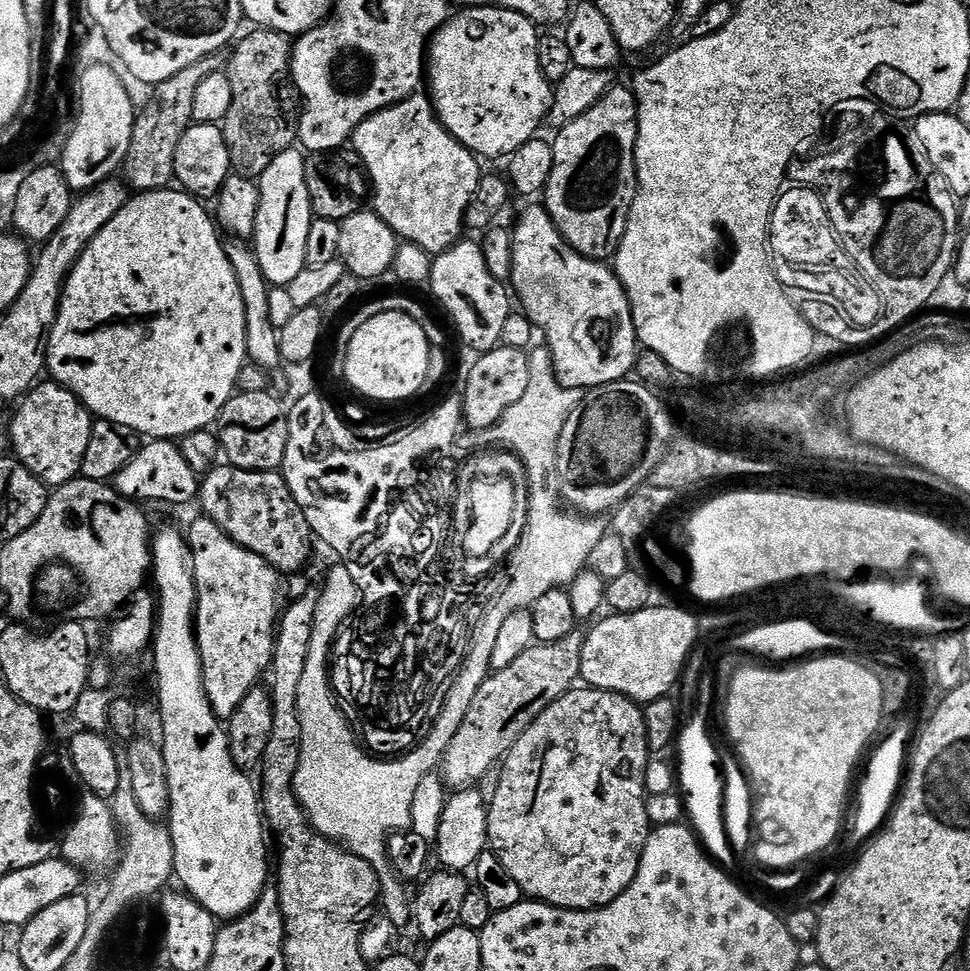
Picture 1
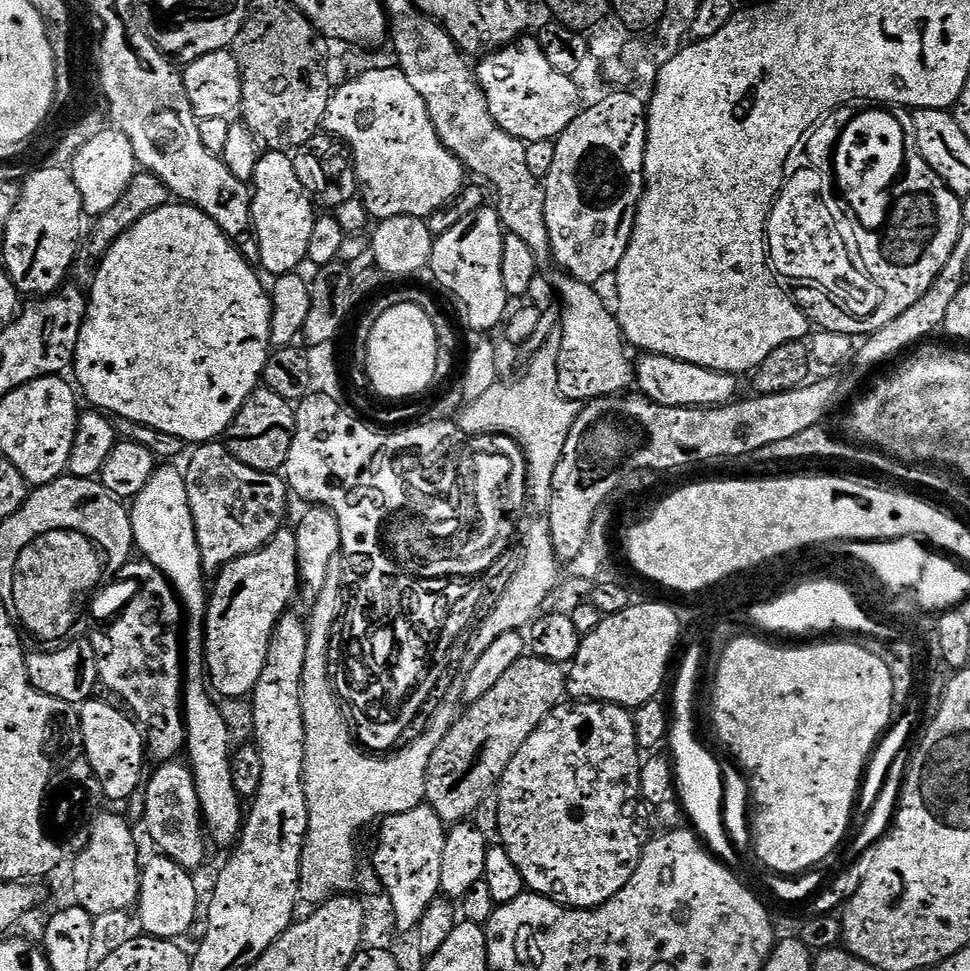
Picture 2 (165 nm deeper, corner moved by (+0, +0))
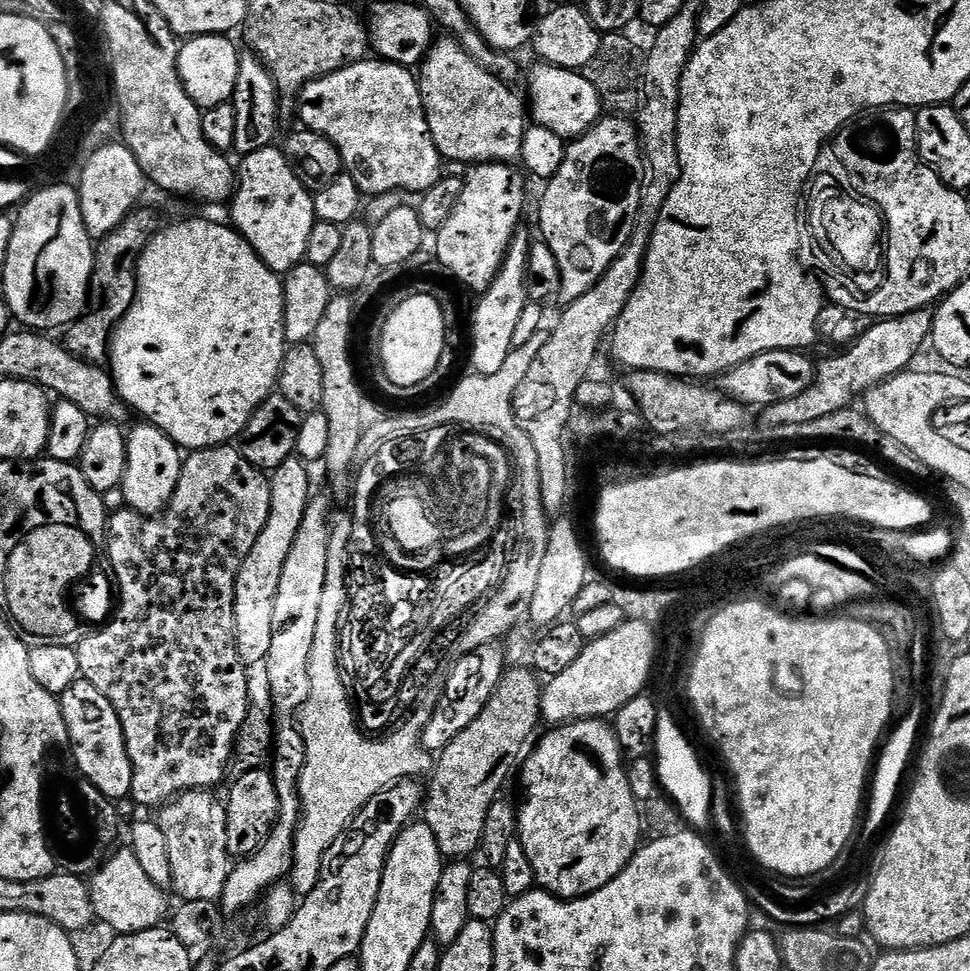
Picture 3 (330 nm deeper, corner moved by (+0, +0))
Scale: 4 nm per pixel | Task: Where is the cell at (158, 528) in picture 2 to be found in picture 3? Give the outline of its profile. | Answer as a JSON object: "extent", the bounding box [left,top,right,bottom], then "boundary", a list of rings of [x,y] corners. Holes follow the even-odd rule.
{"extent":[122,422,182,518],"boundary":[[[136,422],[127,433],[128,453],[126,454],[126,474],[122,485],[124,500],[129,509],[149,518],[160,515],[172,500],[178,486],[182,449],[160,428],[147,422]]]}

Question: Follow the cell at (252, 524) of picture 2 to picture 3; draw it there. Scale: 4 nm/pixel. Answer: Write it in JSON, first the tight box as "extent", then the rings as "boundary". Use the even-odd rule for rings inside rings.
{"extent":[75,446,270,809],"boundary":[[[217,446],[214,448],[201,448],[199,450],[192,450],[183,457],[180,465],[180,477],[178,478],[178,486],[174,490],[172,500],[167,508],[158,516],[151,518],[141,516],[139,512],[131,510],[123,510],[124,512],[112,512],[108,518],[108,527],[106,529],[106,545],[108,544],[108,560],[112,563],[111,575],[114,577],[115,583],[120,583],[120,598],[118,594],[118,604],[120,600],[120,609],[115,609],[114,615],[110,622],[105,623],[100,629],[101,632],[96,632],[93,636],[85,638],[81,644],[75,645],[76,653],[78,654],[78,666],[80,667],[80,674],[83,679],[89,680],[94,686],[98,686],[98,690],[102,690],[102,694],[106,694],[106,698],[110,702],[110,706],[114,706],[114,710],[118,714],[118,718],[122,722],[122,730],[126,738],[126,746],[130,754],[130,762],[132,763],[132,794],[131,799],[137,800],[140,804],[145,804],[146,807],[155,809],[157,806],[163,806],[170,800],[175,800],[181,792],[194,792],[197,790],[212,790],[215,789],[215,784],[225,779],[226,773],[229,770],[229,765],[233,761],[233,748],[238,738],[239,730],[244,724],[249,723],[250,716],[248,716],[248,672],[244,660],[238,654],[238,646],[236,645],[236,623],[234,622],[234,594],[236,593],[236,579],[240,573],[242,562],[250,554],[250,550],[254,550],[254,542],[258,542],[258,534],[262,534],[262,526],[266,526],[266,518],[270,514],[270,480],[265,473],[261,472],[259,468],[250,466],[250,462],[246,462],[246,458],[242,458],[239,447],[236,446]]]}

